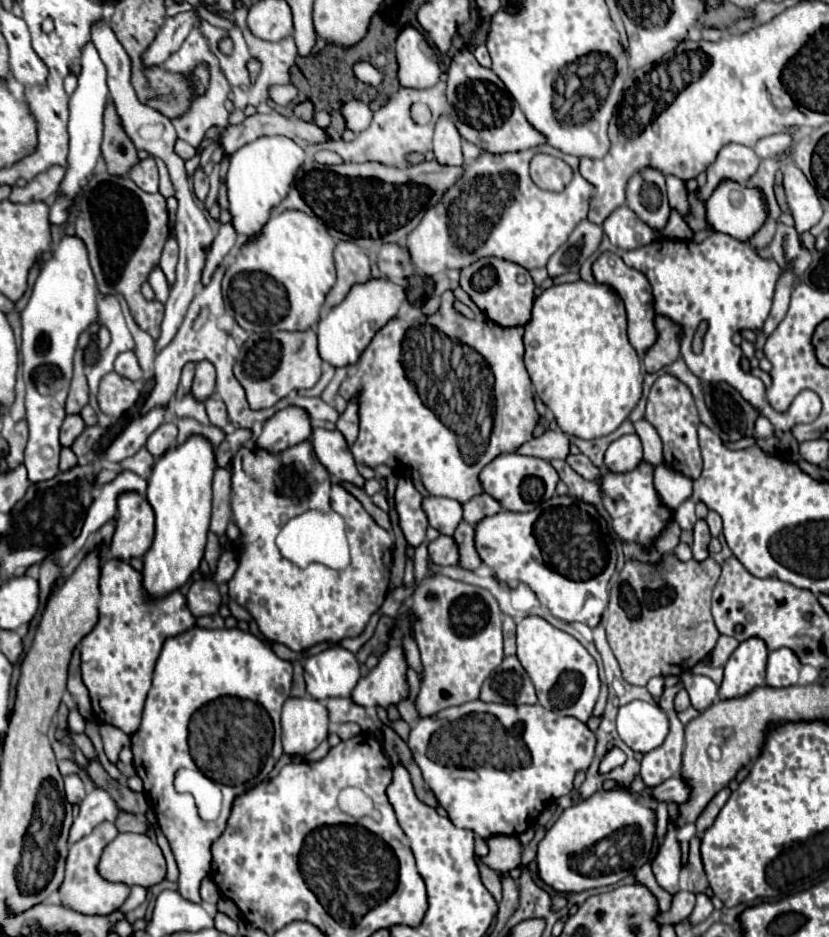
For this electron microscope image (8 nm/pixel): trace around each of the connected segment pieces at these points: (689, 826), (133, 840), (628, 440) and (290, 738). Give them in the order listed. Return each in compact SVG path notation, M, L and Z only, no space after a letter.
M687 823L678 830L678 840L690 841L693 837L702 838L703 833L699 833L696 829L695 823Z
M119 833L117 839L113 839L99 861L99 873L109 881L121 881L127 885L141 885L151 887L155 883L161 883L165 879L165 857L161 853L161 847L157 841L153 841L149 835L137 835L137 833Z
M623 435L613 441L605 453L605 467L615 473L627 473L643 461L641 441L637 435Z
M289 697L281 711L283 751L287 755L311 753L329 733L327 709L317 699Z

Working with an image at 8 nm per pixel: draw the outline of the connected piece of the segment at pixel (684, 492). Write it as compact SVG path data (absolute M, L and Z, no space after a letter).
M667 467L663 471L663 479L653 479L653 485L655 485L659 499L669 509L677 509L691 495L691 479L687 479L685 475L679 475Z

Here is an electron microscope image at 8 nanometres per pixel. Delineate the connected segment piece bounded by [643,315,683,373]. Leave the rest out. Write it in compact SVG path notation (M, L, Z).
M665 315L655 317L655 327L657 327L659 339L647 351L647 355L643 359L649 373L659 371L665 365L671 365L681 355L679 353L679 343L681 343L681 337L683 337L683 329L675 321L667 319Z

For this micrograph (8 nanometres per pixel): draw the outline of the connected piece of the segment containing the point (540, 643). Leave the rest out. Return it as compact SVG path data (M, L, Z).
M525 617L517 623L517 657L529 673L539 703L559 715L571 715L583 723L593 715L599 697L597 663L589 651L569 633L559 631L541 617Z

